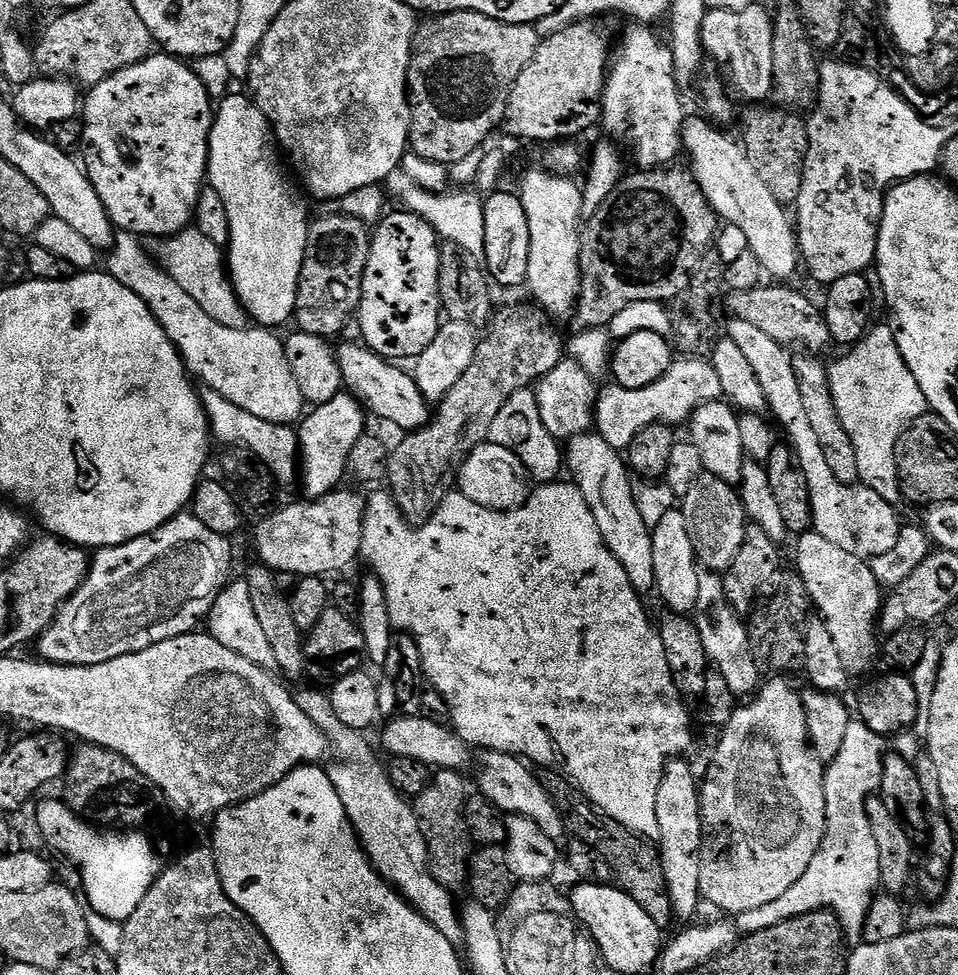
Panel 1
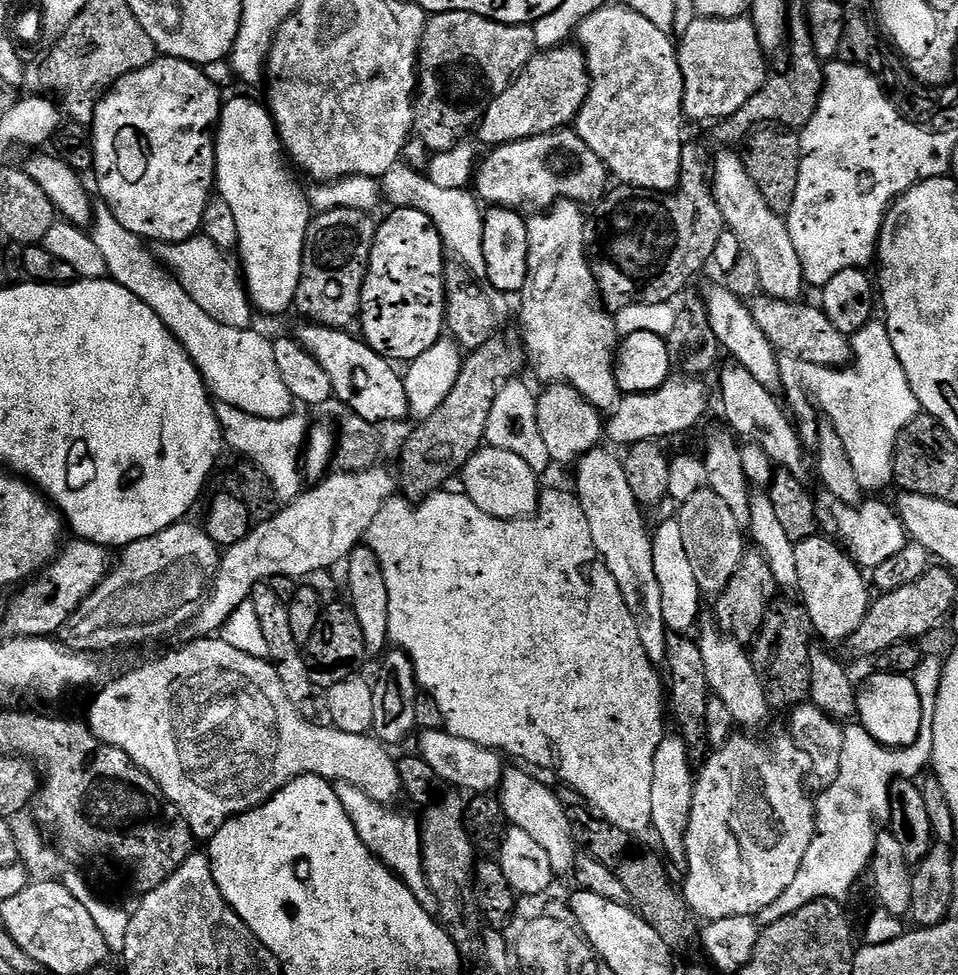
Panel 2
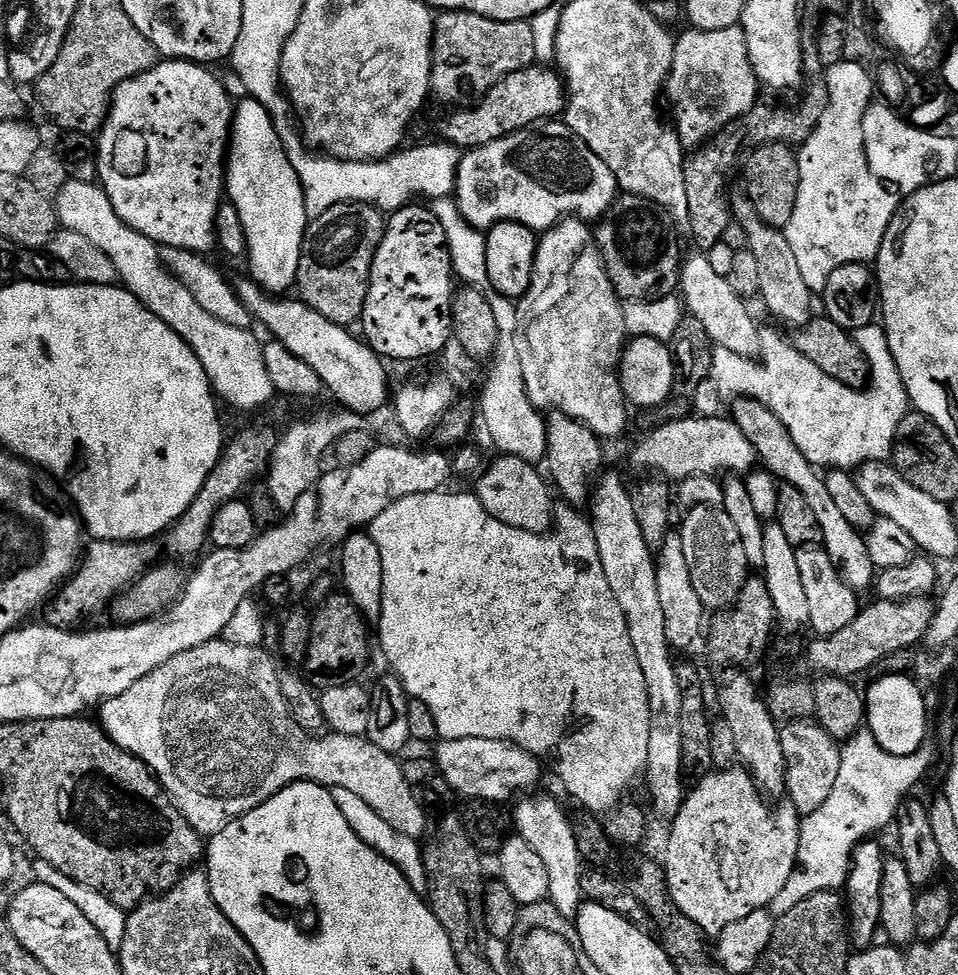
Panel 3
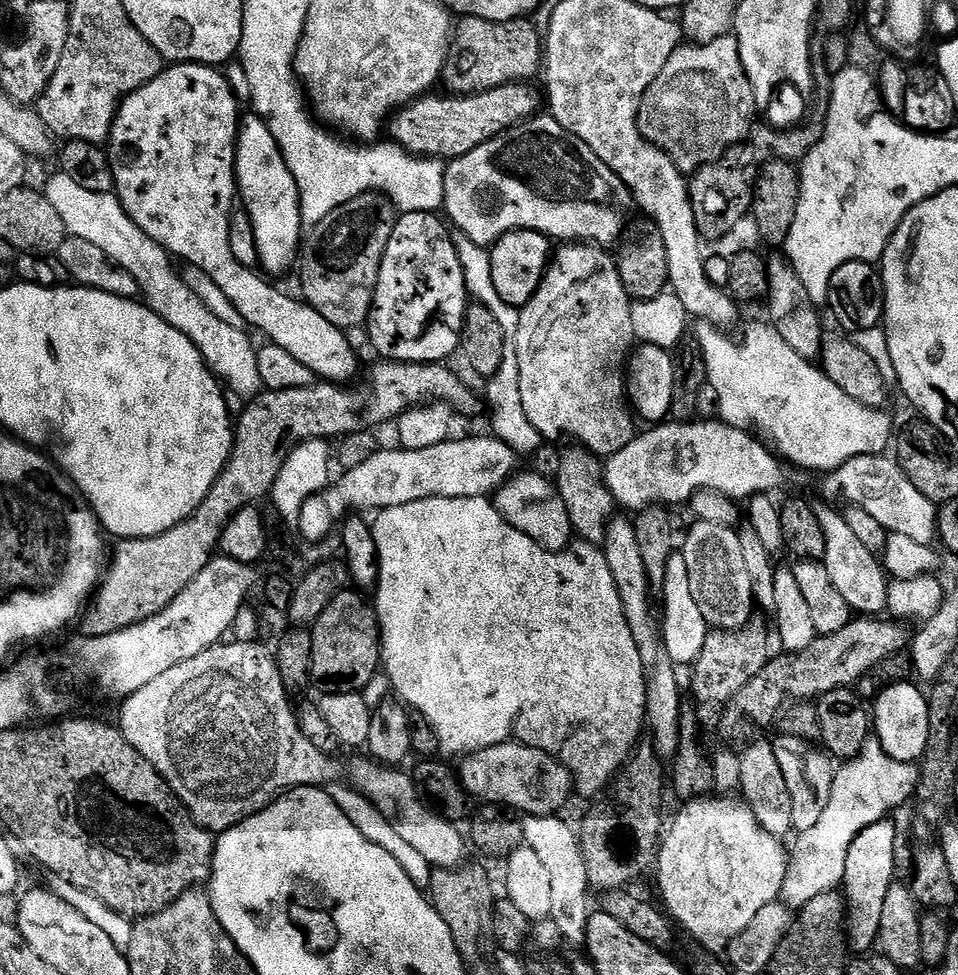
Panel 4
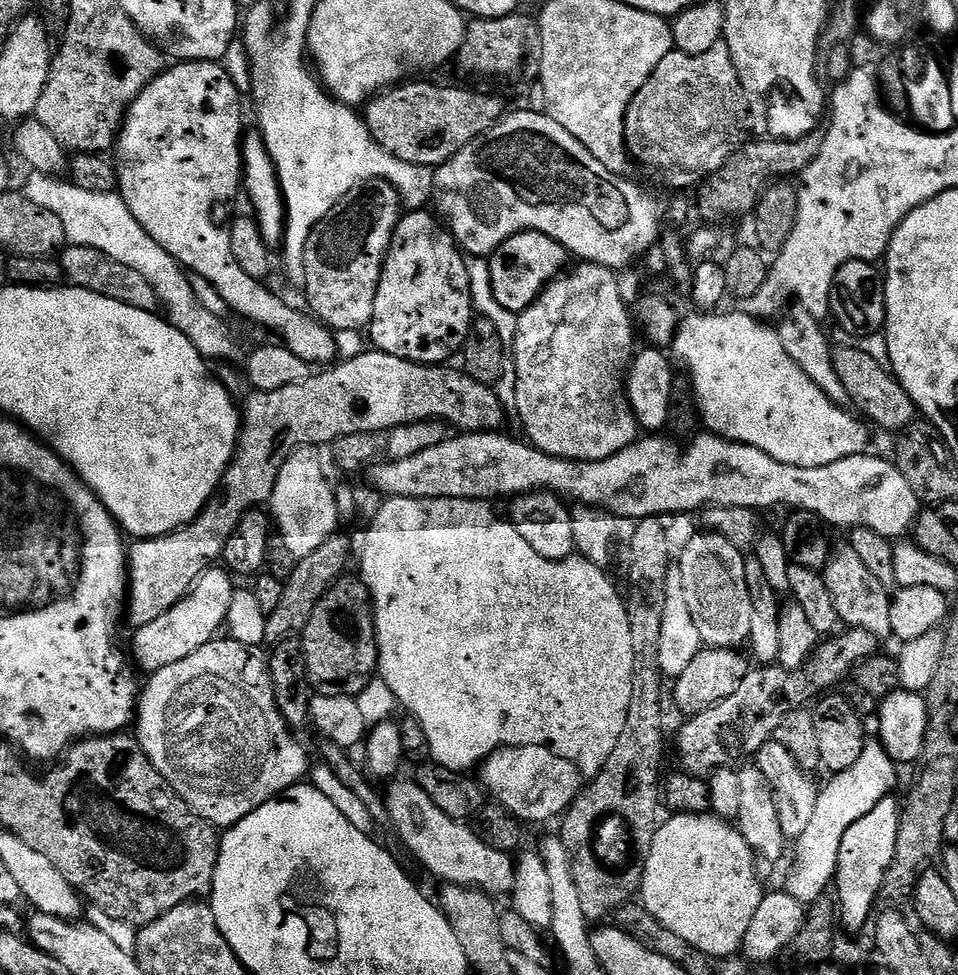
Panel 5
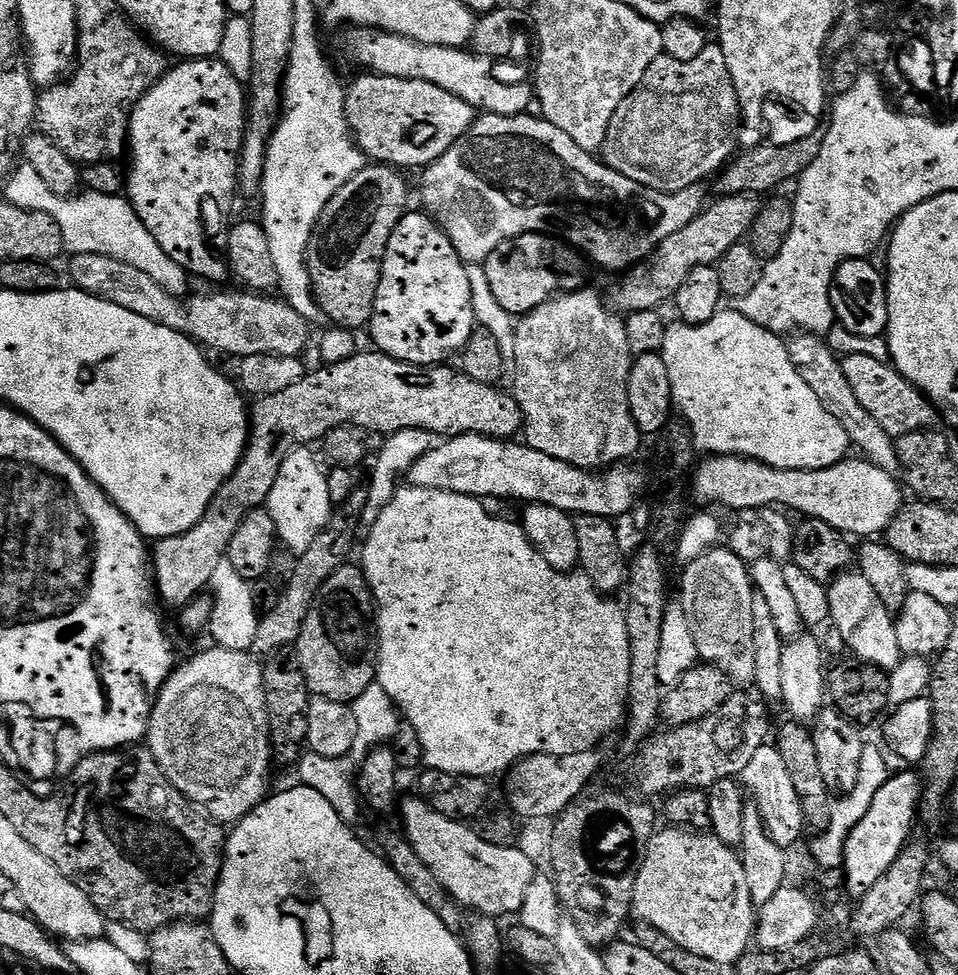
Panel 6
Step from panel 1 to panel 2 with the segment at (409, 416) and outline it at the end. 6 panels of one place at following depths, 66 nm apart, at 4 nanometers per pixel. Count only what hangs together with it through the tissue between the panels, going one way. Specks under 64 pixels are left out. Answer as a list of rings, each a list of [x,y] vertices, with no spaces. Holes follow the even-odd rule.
[[[311,322],[301,323],[301,328],[294,332],[295,339],[299,340],[302,347],[315,358],[318,366],[326,370],[330,377],[332,395],[338,401],[341,400],[350,411],[364,420],[376,424],[379,420],[404,420],[409,419],[408,399],[406,398],[406,386],[404,385],[401,373],[395,372],[393,365],[385,356],[379,356],[372,347],[364,343],[363,339],[351,336],[351,331],[339,328],[327,328],[321,324]]]

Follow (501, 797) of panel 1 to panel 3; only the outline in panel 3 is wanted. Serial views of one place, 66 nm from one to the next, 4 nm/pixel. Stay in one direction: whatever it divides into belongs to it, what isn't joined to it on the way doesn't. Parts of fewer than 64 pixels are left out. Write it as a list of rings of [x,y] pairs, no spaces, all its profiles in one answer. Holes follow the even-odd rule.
[[[529,795],[515,805],[517,808],[514,832],[526,842],[530,842],[530,847],[538,853],[538,858],[542,858],[546,866],[546,874],[550,874],[550,890],[548,891],[550,903],[561,914],[572,918],[580,911],[580,905],[584,900],[580,883],[586,871],[586,864],[578,850],[573,821],[568,821],[568,816],[560,809],[558,801],[540,795]]]

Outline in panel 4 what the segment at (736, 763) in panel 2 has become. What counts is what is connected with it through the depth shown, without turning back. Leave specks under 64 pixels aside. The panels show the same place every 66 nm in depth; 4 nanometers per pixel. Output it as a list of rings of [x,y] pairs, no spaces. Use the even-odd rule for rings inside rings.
[[[701,798],[689,800],[681,808],[684,809],[673,818],[672,825],[669,828],[667,825],[654,861],[656,884],[660,887],[659,903],[677,925],[680,923],[700,943],[697,945],[701,949],[720,954],[750,926],[762,906],[779,901],[790,852],[780,845],[781,837],[762,830],[743,799]]]

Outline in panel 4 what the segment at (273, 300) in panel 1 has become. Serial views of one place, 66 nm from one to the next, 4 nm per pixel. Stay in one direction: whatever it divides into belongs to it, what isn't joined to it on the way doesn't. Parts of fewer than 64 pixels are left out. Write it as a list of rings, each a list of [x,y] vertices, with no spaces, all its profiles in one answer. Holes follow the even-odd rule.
[[[253,112],[241,119],[237,132],[236,180],[243,209],[254,226],[261,269],[270,276],[284,273],[295,265],[302,240],[300,227],[304,221],[300,214],[300,192],[269,127]]]

